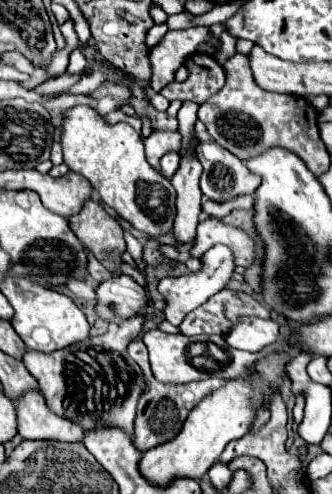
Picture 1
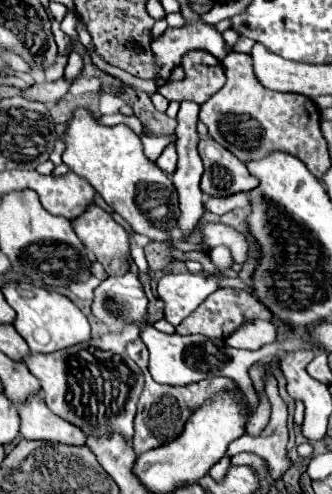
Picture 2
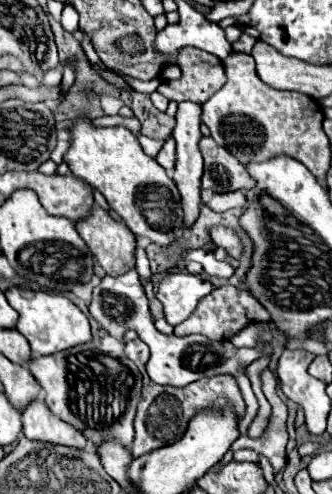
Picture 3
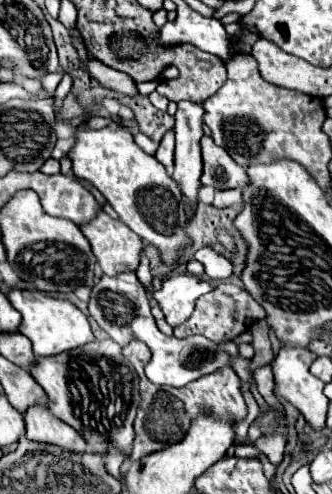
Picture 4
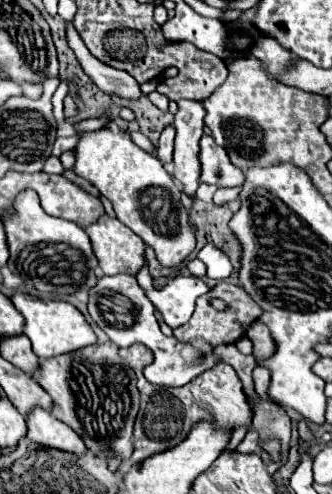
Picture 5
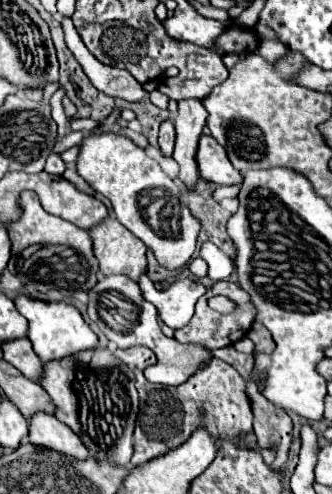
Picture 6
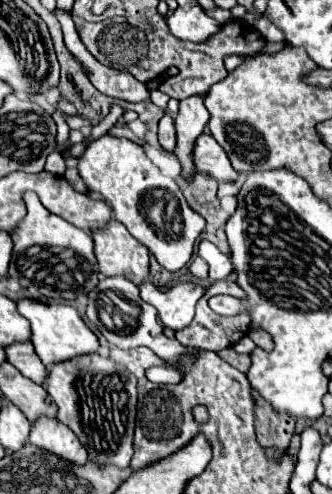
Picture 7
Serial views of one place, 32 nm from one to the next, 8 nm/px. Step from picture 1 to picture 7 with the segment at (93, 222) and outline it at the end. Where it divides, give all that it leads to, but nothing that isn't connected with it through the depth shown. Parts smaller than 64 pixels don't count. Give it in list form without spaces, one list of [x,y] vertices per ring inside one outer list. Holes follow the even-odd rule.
[[[112,220],[104,230],[92,232],[92,238],[94,238],[94,254],[98,258],[100,272],[104,276],[122,276],[126,280],[136,282],[138,286],[148,282],[148,276],[150,276],[150,252],[118,220]]]

